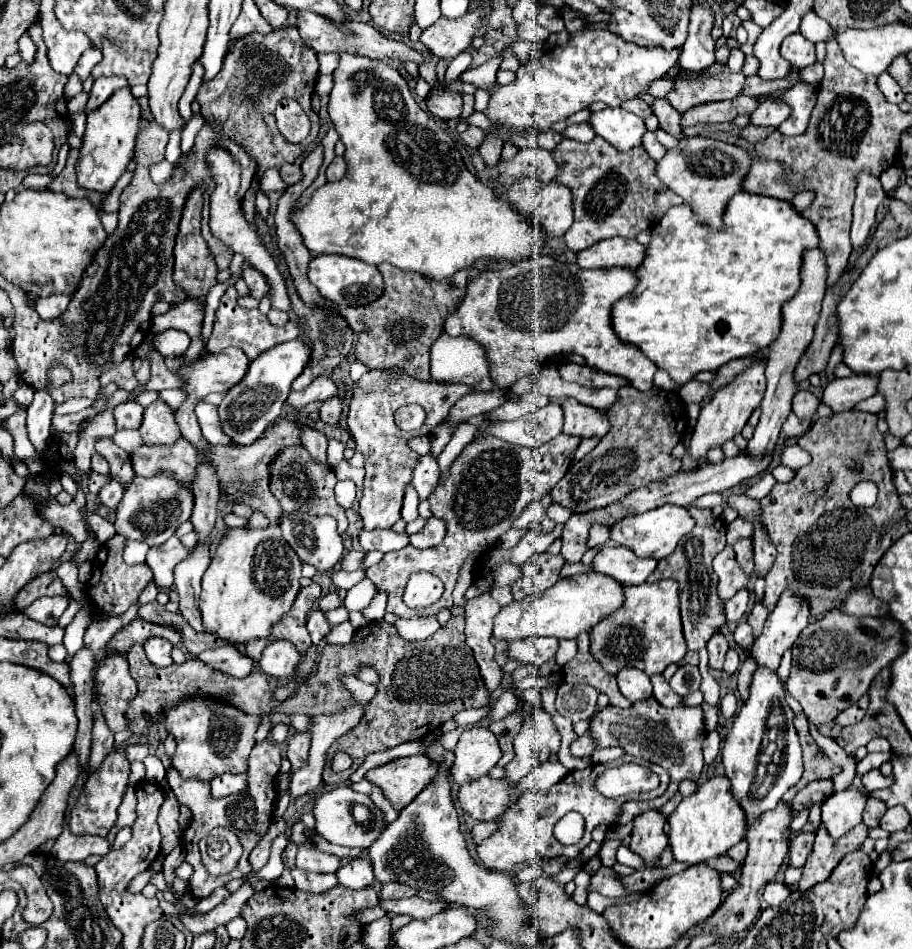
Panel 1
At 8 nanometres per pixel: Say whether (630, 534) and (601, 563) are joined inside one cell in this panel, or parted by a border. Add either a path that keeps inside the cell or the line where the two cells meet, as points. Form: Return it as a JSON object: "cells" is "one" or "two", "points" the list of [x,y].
{"cells":"two","points":[[609,543],[613,543],[613,545],[622,545],[628,547],[630,550],[634,551],[635,555],[638,555],[639,557],[655,558],[659,560]]}

